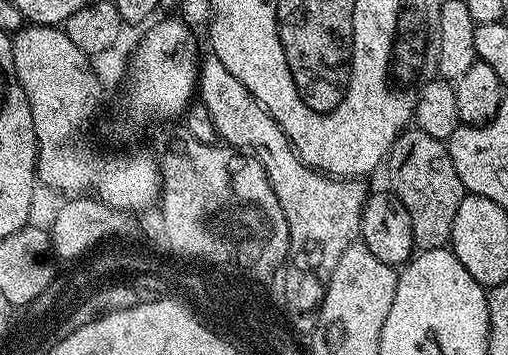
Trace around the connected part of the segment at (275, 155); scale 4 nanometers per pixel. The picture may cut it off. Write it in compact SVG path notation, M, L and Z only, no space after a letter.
M213 55L200 60L197 65L197 97L203 103L210 115L218 136L230 148L244 154L250 155L265 171L281 207L285 211L285 219L289 227L290 261L288 267L290 272L287 276L287 301L298 307L298 316L306 315L311 305L316 305L317 298L328 279L331 278L333 267L337 267L337 259L348 247L356 244L359 237L359 224L363 214L363 205L367 202L369 189L363 186L364 182L359 179L340 179L311 168L299 160L299 154L295 152L292 144L288 141L283 128L275 122L270 113L259 104L259 101L239 82Z

